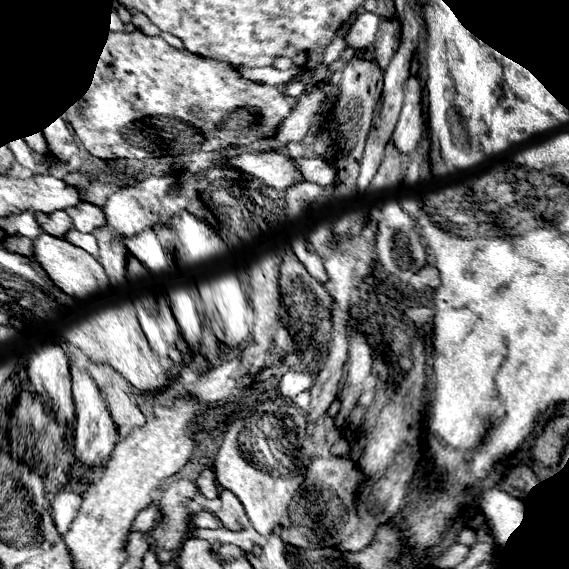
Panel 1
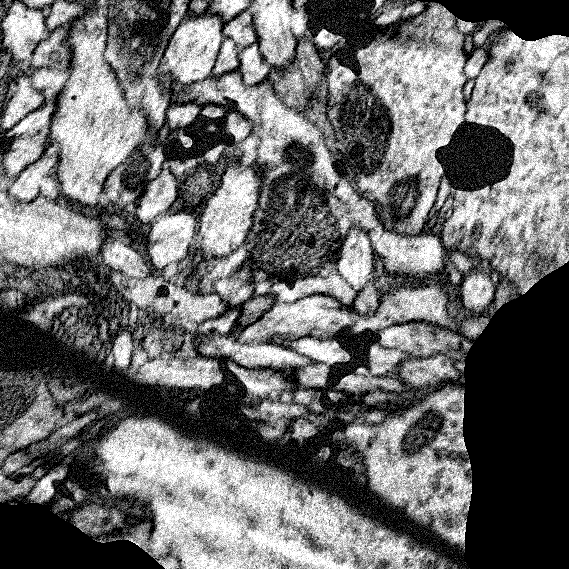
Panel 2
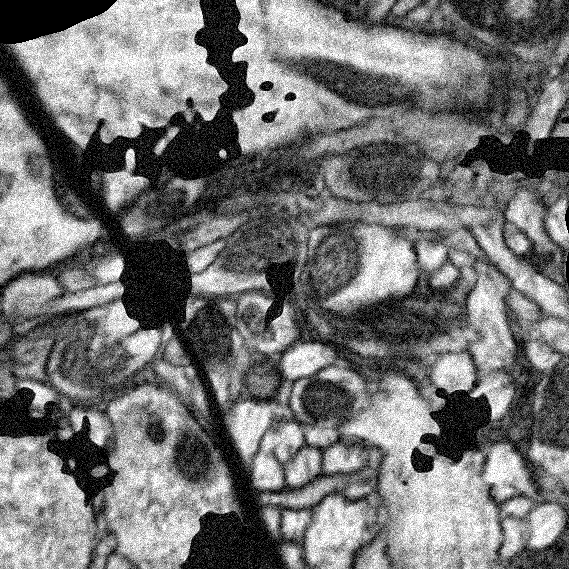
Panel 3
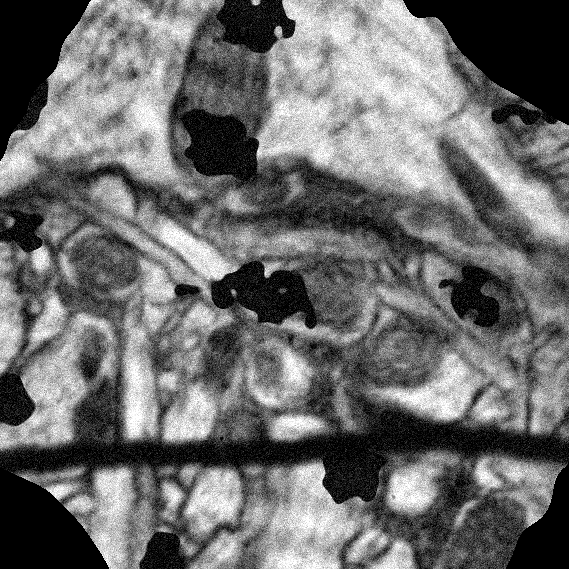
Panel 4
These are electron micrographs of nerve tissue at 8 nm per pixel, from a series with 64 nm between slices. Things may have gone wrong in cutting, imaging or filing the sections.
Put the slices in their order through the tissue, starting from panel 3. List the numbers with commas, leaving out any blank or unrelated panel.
3, 4, 1, 2

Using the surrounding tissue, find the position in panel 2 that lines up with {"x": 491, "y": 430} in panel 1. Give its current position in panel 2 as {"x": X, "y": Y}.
{"x": 108, "y": 471}

